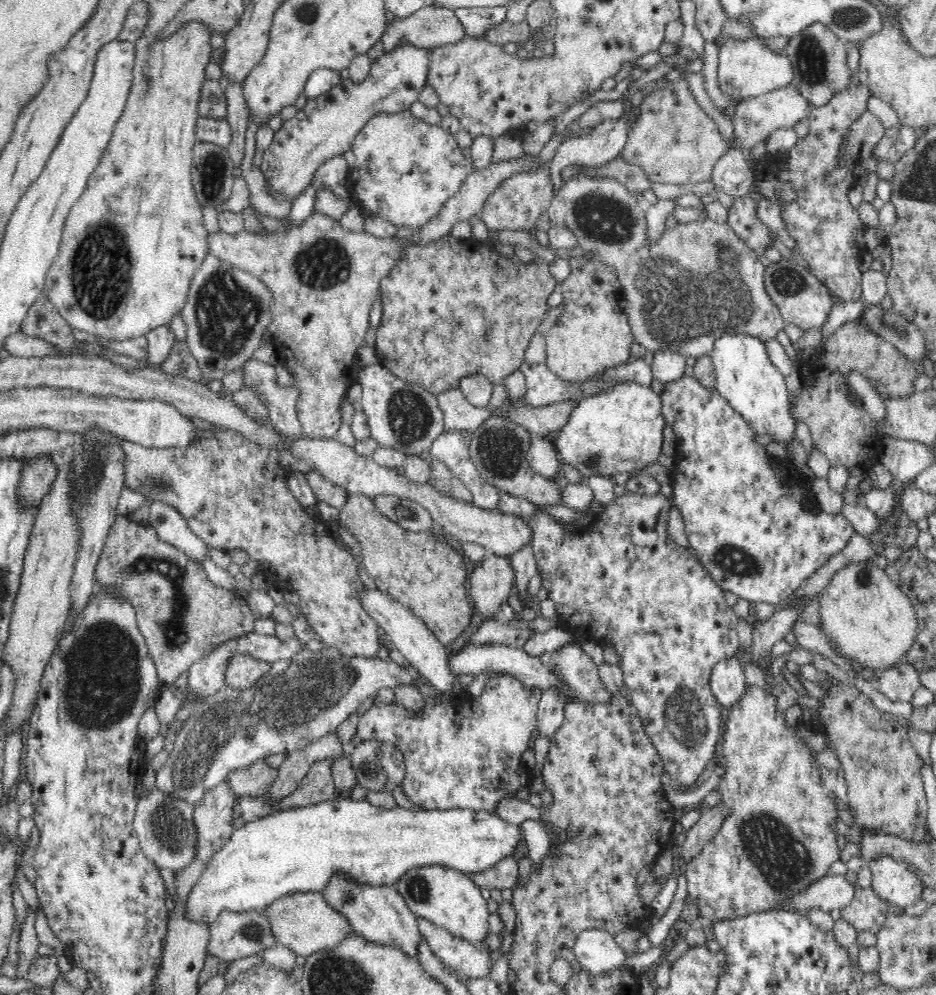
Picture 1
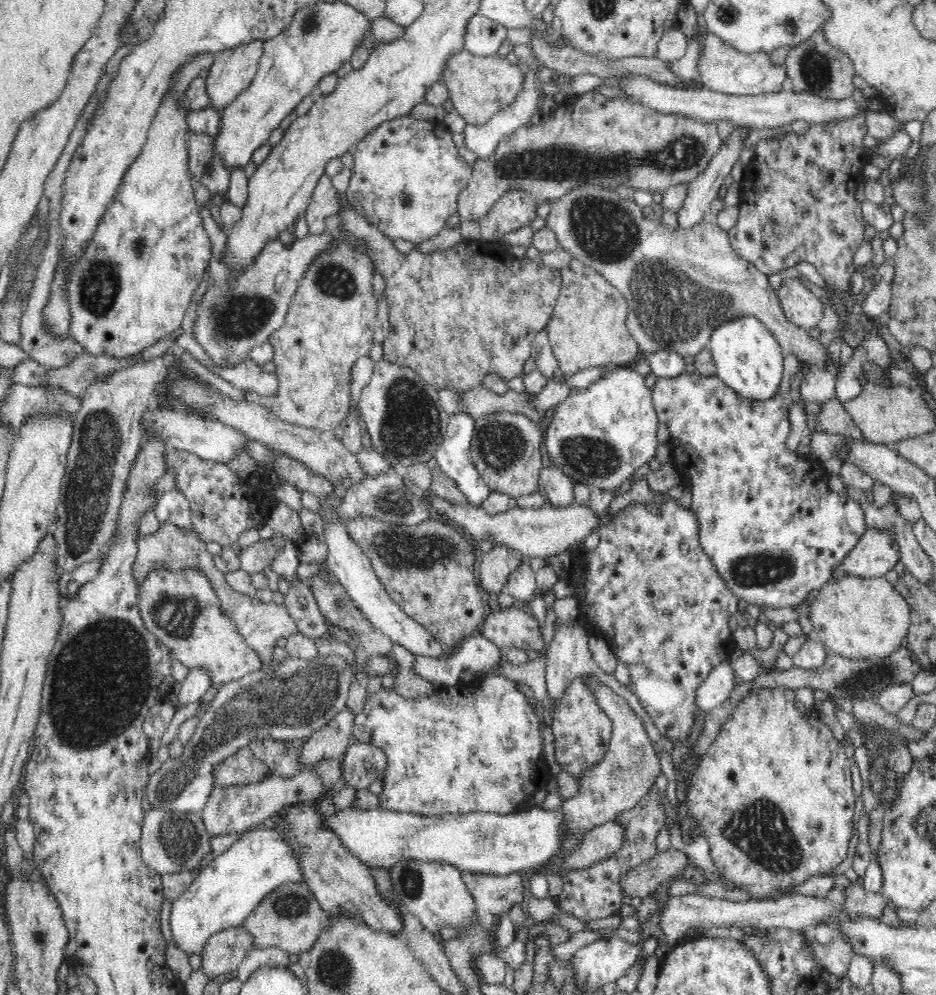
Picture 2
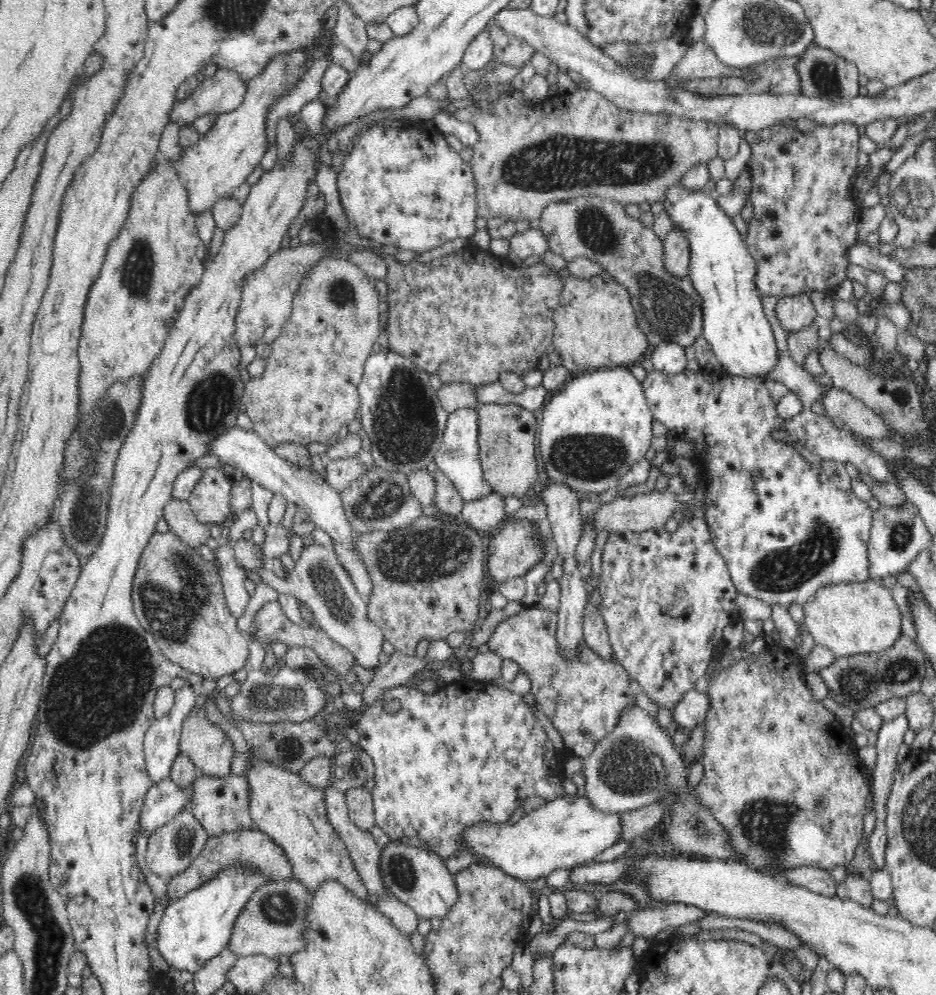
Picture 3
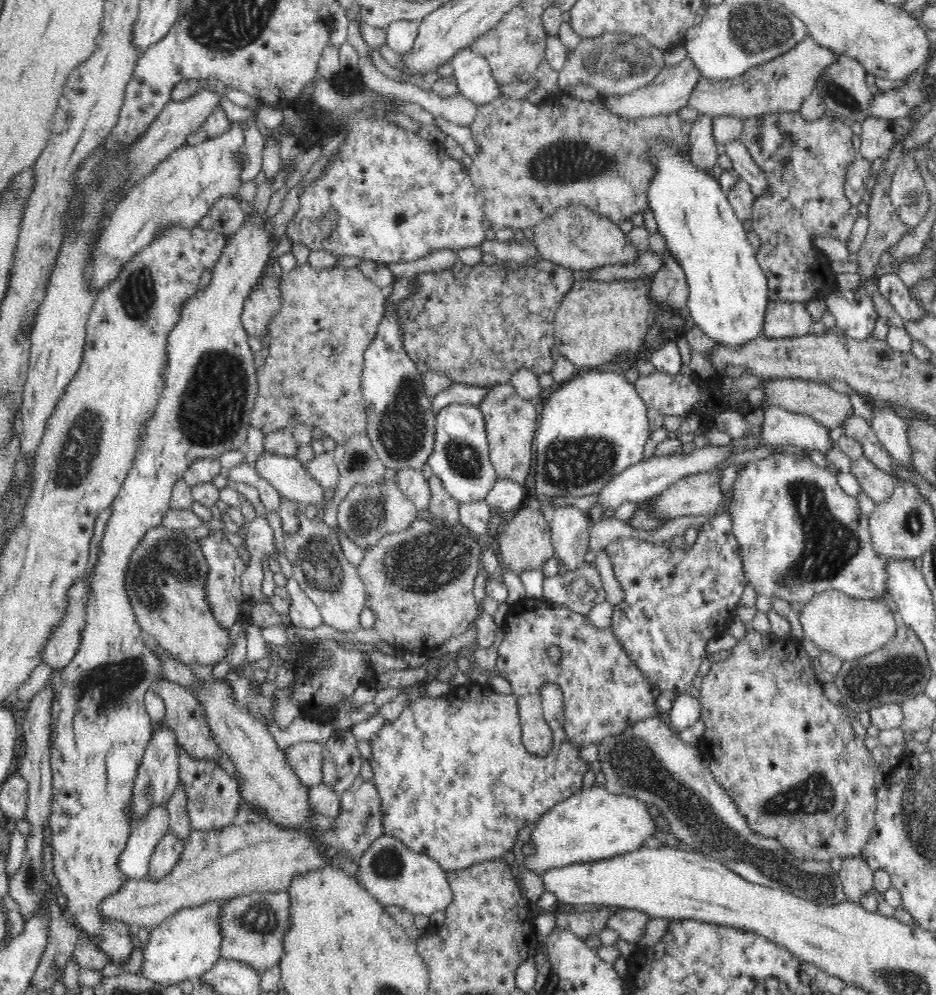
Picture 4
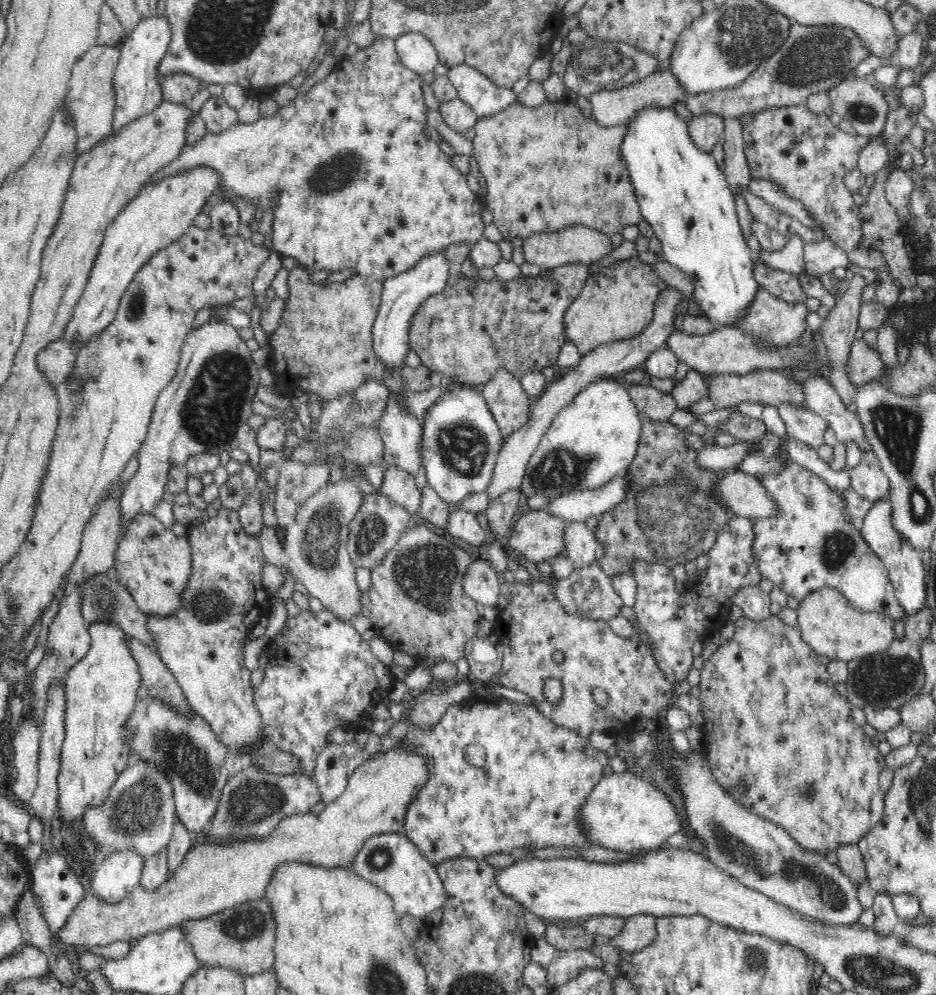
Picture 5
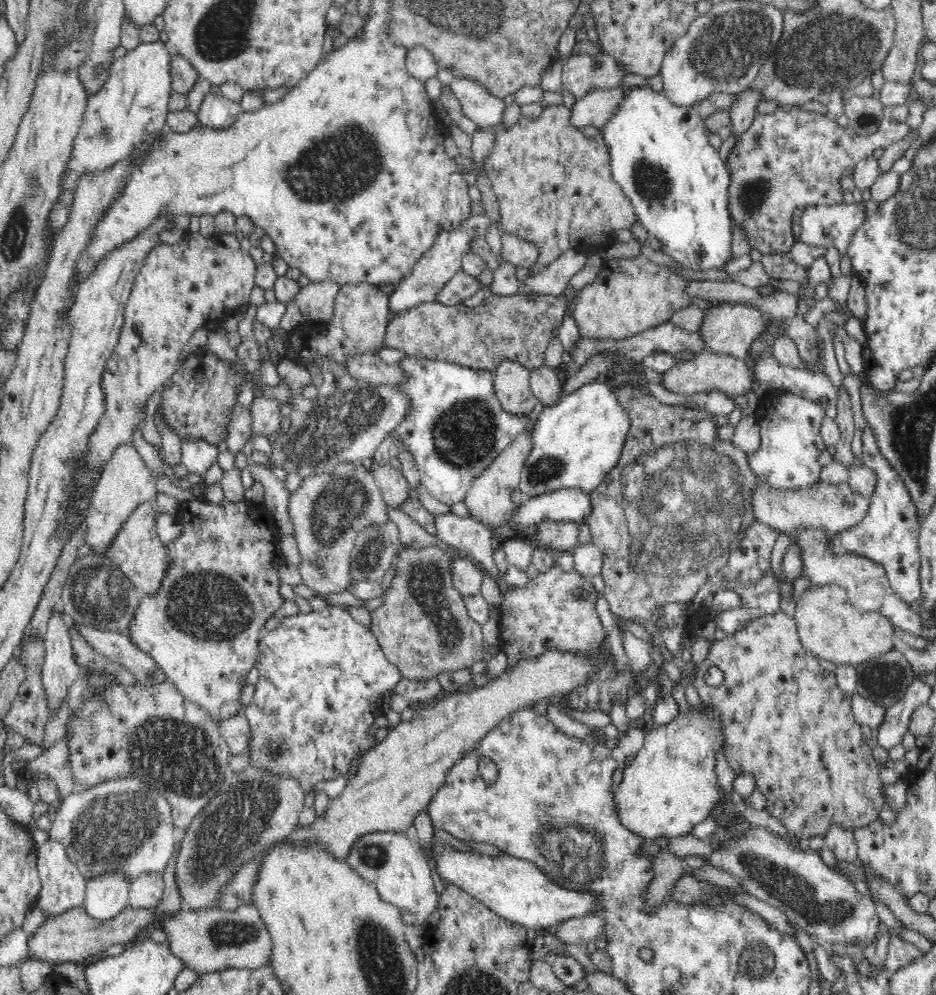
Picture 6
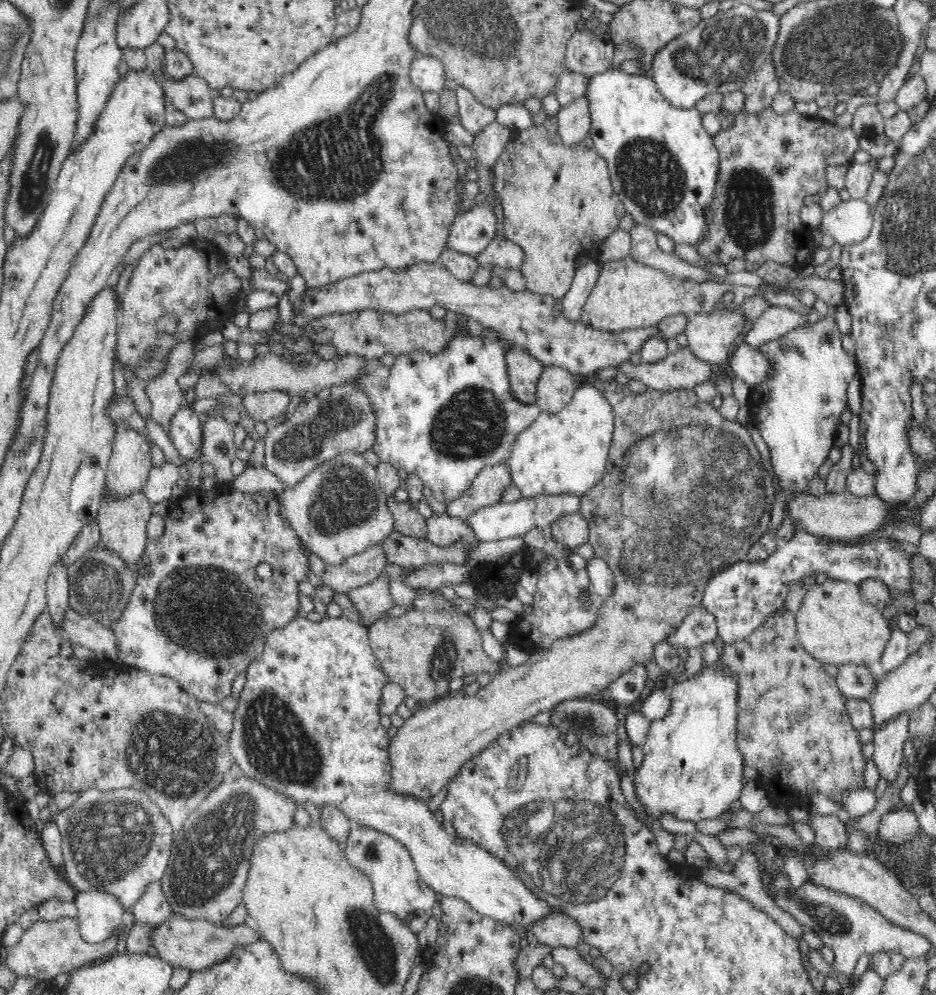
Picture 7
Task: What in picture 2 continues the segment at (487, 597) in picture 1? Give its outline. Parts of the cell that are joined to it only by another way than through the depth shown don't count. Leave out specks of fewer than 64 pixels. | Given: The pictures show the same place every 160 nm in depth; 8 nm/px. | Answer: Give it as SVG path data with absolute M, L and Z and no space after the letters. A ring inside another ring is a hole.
M496 543L489 552L482 555L482 560L478 564L476 575L481 588L487 590L489 594L497 594L501 588L504 588L507 578L520 563L522 563L522 554Z

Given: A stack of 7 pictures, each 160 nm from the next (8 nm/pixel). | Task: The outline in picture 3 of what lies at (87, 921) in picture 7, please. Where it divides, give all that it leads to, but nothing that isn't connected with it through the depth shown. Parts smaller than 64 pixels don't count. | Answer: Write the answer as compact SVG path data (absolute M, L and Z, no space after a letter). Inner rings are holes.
M170 776L153 784L146 793L143 812L139 817L138 835L147 839L158 828L179 817L180 810L192 800L190 790L180 790Z

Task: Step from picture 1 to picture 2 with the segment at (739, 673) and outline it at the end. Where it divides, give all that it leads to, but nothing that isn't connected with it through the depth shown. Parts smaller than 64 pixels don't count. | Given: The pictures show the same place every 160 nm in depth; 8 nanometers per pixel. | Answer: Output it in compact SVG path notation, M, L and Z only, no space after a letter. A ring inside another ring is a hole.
M730 661L721 662L710 672L696 692L699 710L706 713L720 707L736 685L734 673Z

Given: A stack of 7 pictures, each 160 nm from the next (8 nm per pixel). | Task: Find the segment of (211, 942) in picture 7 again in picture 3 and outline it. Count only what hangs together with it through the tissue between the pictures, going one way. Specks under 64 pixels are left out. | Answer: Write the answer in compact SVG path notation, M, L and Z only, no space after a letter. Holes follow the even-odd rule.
M296 878L262 884L258 890L252 892L250 900L236 916L228 949L237 954L238 958L262 956L268 960L277 960L279 956L291 956L302 951L306 906L310 904L310 900L310 890Z

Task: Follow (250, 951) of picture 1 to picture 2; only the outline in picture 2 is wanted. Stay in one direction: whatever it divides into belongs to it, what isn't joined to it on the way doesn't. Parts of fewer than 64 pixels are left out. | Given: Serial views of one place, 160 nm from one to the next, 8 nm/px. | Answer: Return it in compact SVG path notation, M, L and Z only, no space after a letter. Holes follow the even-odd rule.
M242 926L224 928L214 933L203 949L200 970L214 979L238 968L252 950L252 935Z

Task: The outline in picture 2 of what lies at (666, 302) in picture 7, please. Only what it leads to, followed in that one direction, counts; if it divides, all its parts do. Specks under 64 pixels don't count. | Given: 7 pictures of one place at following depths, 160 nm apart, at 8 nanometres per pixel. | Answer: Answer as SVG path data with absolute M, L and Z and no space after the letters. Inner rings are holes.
M576 258L560 272L562 286L548 323L547 338L565 374L571 376L590 367L627 366L639 359L642 352L625 323L629 305L624 295Z

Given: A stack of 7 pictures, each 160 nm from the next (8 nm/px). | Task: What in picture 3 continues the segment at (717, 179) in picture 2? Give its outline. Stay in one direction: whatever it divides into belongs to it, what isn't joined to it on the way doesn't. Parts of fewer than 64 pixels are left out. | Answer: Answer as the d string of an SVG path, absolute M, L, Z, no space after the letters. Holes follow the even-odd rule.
M672 230L664 240L665 272L676 280L684 280L688 277L689 241L687 236L679 230Z

